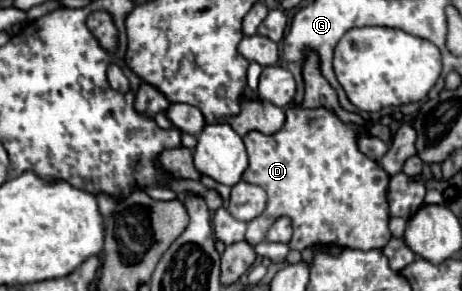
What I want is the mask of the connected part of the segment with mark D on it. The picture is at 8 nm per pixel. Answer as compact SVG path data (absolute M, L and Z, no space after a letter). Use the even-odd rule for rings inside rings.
M289 107L285 109L285 125L277 133L263 135L259 131L251 131L243 137L249 153L249 167L243 173L243 181L261 185L269 195L267 207L259 217L275 219L275 215L283 215L293 221L291 249L303 251L313 245L341 245L349 249L369 251L383 249L383 245L387 245L387 241L391 239L387 209L387 187L391 177L377 161L371 161L359 151L359 131L359 125L339 121L339 117L331 113L331 109Z

